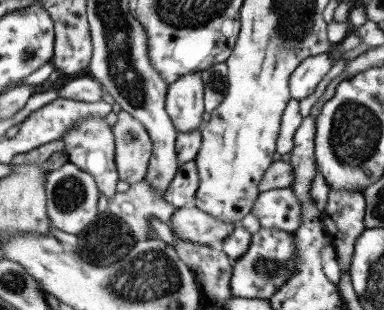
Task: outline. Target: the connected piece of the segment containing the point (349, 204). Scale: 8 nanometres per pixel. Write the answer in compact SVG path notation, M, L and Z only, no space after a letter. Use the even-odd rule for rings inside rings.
M330 188L324 210L319 213L320 222L324 225L328 243L335 251L341 273L348 270L356 238L365 229L364 209L362 192Z

